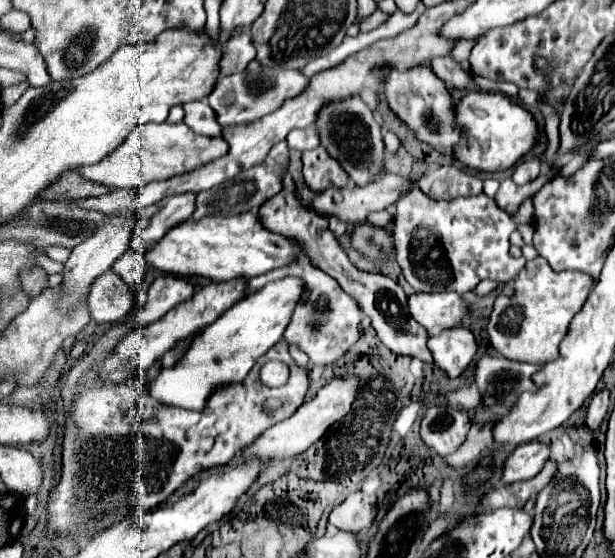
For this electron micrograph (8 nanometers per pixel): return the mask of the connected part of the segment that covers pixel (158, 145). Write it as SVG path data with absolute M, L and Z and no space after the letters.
M184 122L182 124L140 124L136 126L126 140L104 160L94 166L82 166L78 172L92 182L100 182L114 188L134 188L144 186L154 180L168 180L172 176L192 172L210 160L222 158L228 152L224 138L210 138L192 132Z

